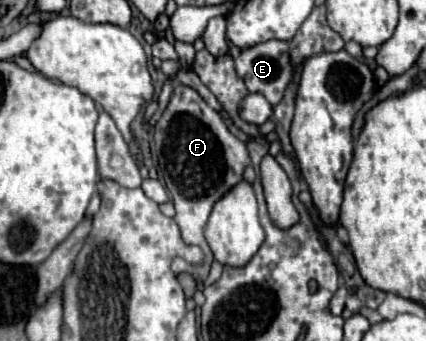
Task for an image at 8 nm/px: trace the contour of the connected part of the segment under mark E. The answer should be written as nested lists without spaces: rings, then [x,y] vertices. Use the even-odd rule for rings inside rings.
[[[266,41],[254,49],[244,49],[236,59],[236,73],[250,93],[262,93],[276,105],[292,79],[288,43]]]

